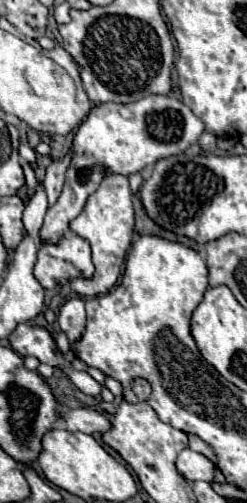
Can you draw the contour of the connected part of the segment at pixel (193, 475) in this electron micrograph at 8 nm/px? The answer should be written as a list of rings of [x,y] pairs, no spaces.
[[[185,448],[177,456],[177,470],[189,482],[211,480],[213,478],[213,472],[215,472],[215,464],[209,458],[205,458],[203,454],[193,452],[191,448]]]

